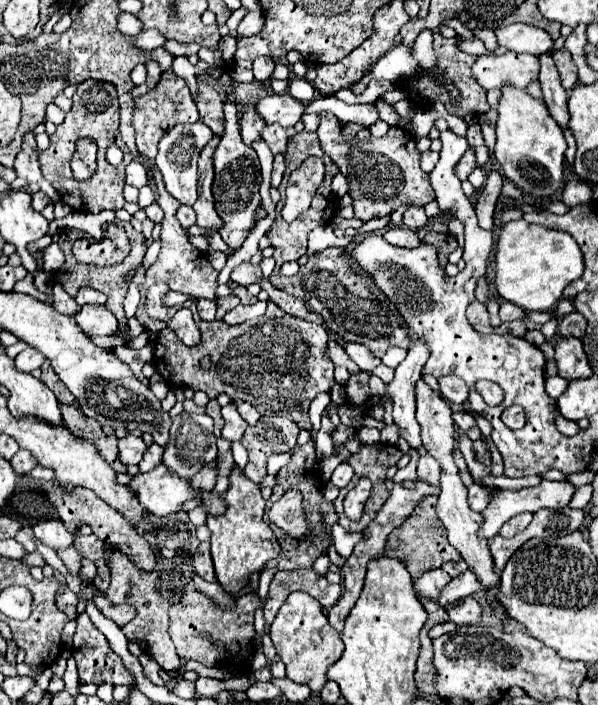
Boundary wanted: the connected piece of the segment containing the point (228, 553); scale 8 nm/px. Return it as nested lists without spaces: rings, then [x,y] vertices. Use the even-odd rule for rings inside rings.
[[[234,468],[230,474],[230,488],[224,494],[224,500],[228,504],[226,514],[216,518],[208,516],[206,526],[212,532],[210,544],[216,580],[224,592],[234,596],[248,586],[250,574],[260,572],[270,560],[274,560],[280,554],[280,544],[276,542],[276,536],[270,530],[270,526],[262,520],[266,502],[260,496],[260,488],[254,482],[250,482],[244,474],[240,474],[238,468]]]

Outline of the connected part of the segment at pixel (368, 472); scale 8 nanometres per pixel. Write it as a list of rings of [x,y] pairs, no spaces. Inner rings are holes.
[[[362,444],[360,450],[356,454],[352,454],[348,458],[348,464],[354,468],[354,478],[352,482],[340,490],[340,496],[336,498],[334,506],[336,506],[336,512],[340,516],[340,524],[350,530],[350,532],[358,532],[358,530],[364,530],[372,516],[376,516],[376,512],[380,510],[380,506],[384,504],[384,500],[388,498],[388,490],[384,488],[384,478],[386,478],[386,470],[390,466],[394,466],[398,460],[400,460],[402,452],[396,448],[396,446],[390,446],[390,444]],[[366,476],[366,478],[372,478],[372,494],[366,502],[366,508],[364,508],[364,514],[360,520],[348,520],[344,510],[342,510],[342,500],[346,496],[346,492],[349,492],[358,480]]]

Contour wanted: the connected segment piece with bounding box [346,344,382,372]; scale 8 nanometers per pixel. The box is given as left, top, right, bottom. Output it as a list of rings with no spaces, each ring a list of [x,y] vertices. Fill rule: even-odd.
[[[346,344],[346,352],[352,362],[364,372],[372,372],[378,364],[382,364],[382,360],[372,356],[372,352],[368,352],[368,348],[364,348],[362,344]]]

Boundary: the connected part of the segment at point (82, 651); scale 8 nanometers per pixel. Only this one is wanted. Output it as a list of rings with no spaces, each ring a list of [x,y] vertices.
[[[86,612],[77,617],[71,651],[84,684],[135,684],[134,674],[122,664],[106,637],[96,628]]]

